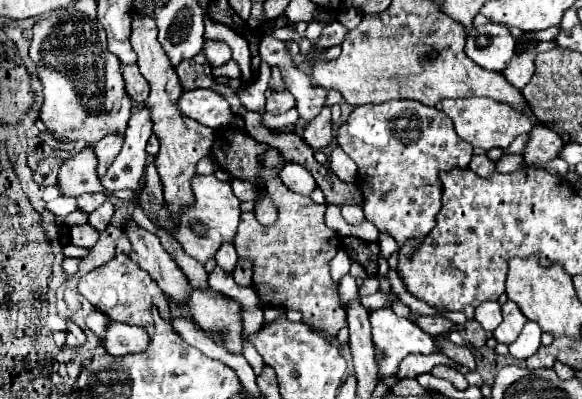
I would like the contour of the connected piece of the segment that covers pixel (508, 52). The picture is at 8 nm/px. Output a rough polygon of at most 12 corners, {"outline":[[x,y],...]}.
{"outline":[[484,24],[468,32],[466,54],[502,72],[516,54],[508,28]]}

